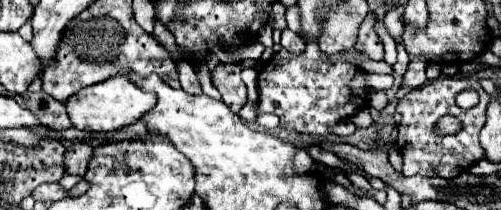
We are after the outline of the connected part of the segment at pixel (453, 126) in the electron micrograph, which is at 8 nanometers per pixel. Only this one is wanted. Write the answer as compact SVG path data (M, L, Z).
M444 115L434 125L436 135L456 135L460 129L462 129L462 121L454 115Z

